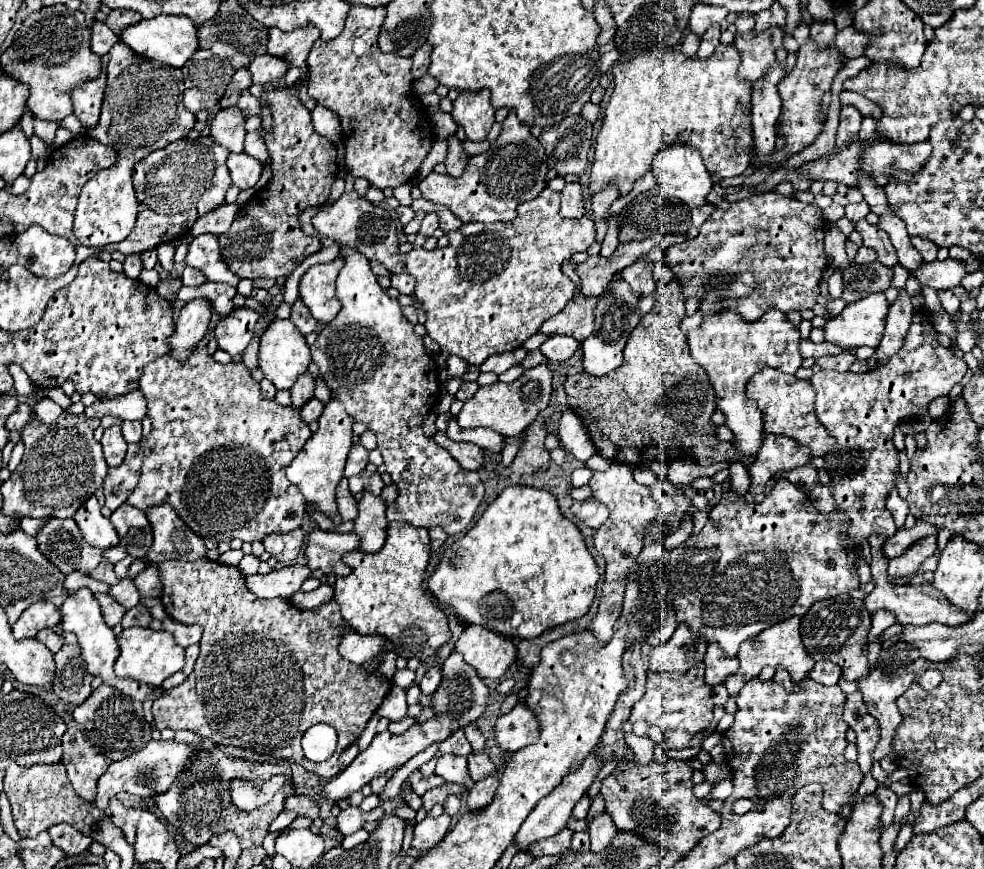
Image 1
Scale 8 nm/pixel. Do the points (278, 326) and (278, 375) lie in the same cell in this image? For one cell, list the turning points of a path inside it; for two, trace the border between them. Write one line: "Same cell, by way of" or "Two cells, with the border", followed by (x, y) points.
Same cell, by way of (283, 351)

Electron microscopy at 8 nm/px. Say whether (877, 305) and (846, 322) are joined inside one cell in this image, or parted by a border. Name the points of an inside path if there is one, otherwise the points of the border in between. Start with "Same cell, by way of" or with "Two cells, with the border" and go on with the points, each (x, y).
Same cell, by way of (868, 324)

